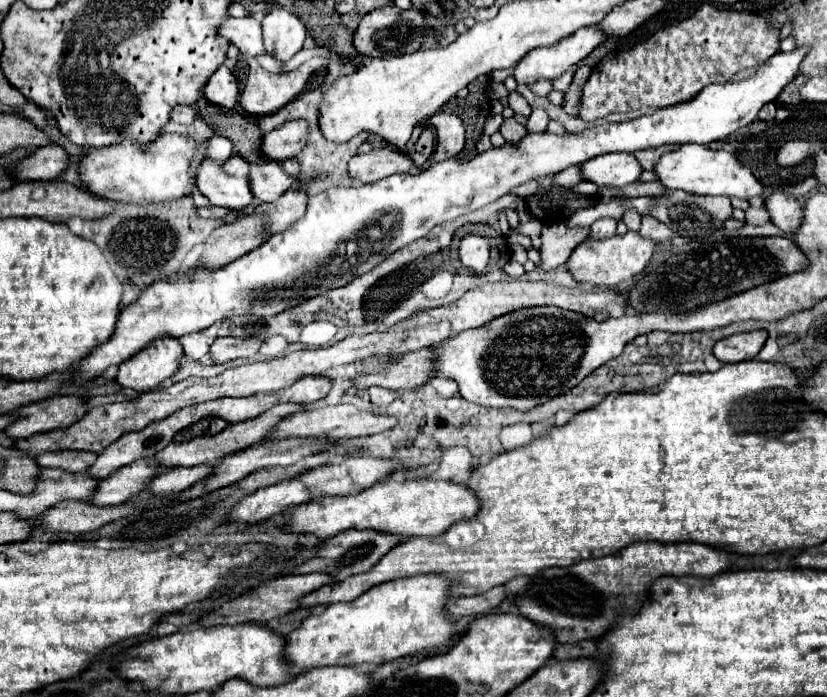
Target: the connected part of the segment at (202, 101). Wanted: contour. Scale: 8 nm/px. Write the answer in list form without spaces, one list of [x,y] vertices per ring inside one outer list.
[[[199,96],[197,100],[197,108],[199,108],[199,116],[217,132],[227,136],[233,144],[235,144],[235,152],[239,156],[243,156],[247,162],[251,164],[261,164],[267,162],[261,154],[259,154],[259,144],[261,144],[261,130],[259,126],[241,116],[237,110],[227,110],[227,108],[219,108],[217,104],[211,104],[205,96]]]

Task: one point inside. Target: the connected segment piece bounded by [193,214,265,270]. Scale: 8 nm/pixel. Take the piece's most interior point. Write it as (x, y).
(227, 243)

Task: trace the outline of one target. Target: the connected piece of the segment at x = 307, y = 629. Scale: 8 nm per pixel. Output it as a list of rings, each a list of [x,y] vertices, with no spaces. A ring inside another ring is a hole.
[[[419,574],[377,584],[353,602],[329,604],[323,612],[307,616],[285,636],[285,660],[301,670],[317,666],[379,666],[421,650],[445,648],[453,638],[453,622],[445,614],[445,602],[451,598],[449,584],[443,576]]]

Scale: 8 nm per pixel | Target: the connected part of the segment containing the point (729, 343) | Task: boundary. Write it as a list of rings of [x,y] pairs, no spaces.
[[[755,330],[755,332],[743,332],[743,334],[733,334],[729,338],[723,338],[715,344],[713,354],[721,362],[743,362],[759,354],[767,340],[767,330]]]

